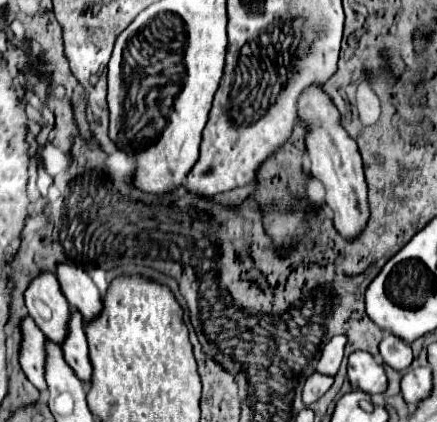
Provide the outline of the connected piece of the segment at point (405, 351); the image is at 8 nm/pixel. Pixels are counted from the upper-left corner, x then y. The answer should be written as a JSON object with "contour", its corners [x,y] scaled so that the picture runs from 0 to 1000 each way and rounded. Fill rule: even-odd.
{"contour":[[[886,789],[886,794],[876,799],[876,808],[867,813],[867,832],[872,832],[876,855],[881,855],[886,865],[895,865],[899,874],[908,874],[908,879],[936,870],[941,855],[945,855],[941,818],[927,813],[927,808],[918,808],[913,799],[904,799],[904,794],[895,794],[895,789]],[[895,822],[908,822],[908,832],[895,832]]]}

